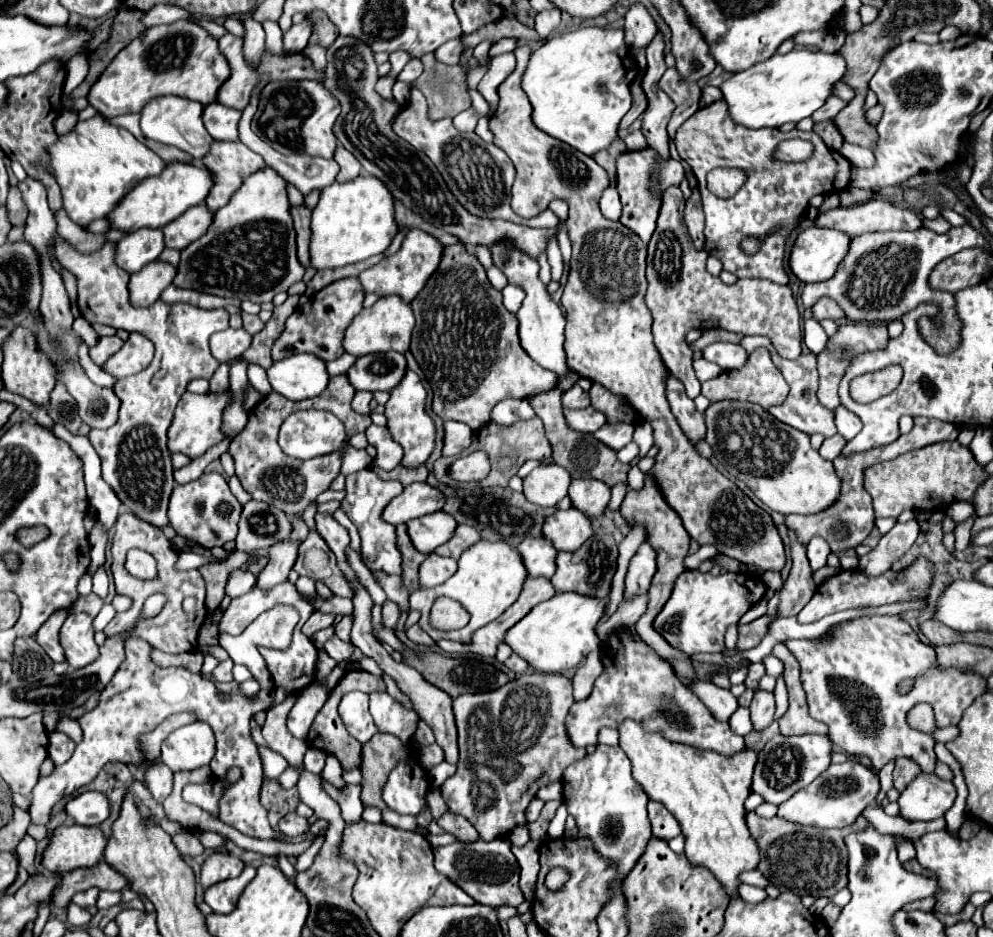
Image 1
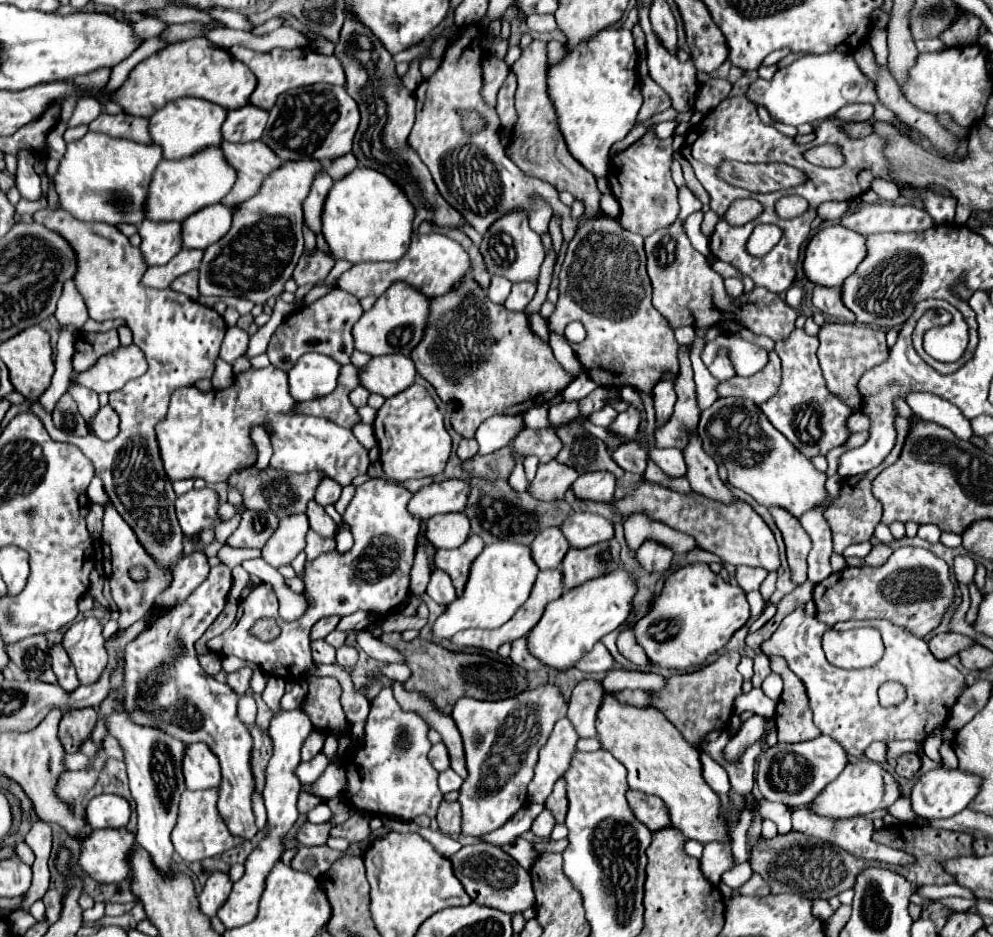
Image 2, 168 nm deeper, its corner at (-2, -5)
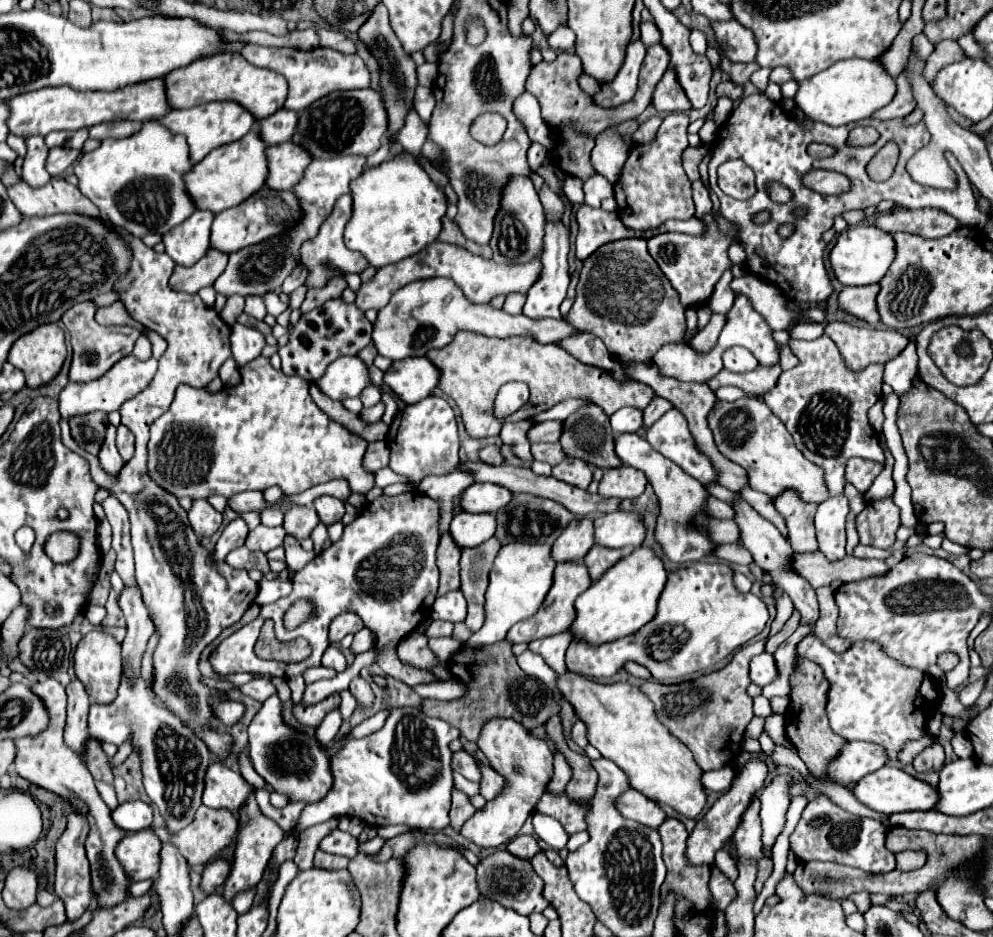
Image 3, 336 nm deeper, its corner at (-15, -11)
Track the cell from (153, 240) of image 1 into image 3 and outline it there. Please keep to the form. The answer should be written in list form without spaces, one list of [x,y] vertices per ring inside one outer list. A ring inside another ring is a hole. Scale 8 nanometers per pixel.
[[[194,212],[178,228],[172,228],[162,236],[166,254],[180,266],[196,264],[204,252],[210,248],[210,224],[214,220],[212,212]]]

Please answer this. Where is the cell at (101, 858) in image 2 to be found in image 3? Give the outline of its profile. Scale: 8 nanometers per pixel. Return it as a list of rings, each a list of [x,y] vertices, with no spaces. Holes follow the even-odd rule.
[[[140,830],[124,836],[116,846],[116,858],[132,882],[140,880],[154,880],[158,876],[160,866],[160,838],[152,830]]]

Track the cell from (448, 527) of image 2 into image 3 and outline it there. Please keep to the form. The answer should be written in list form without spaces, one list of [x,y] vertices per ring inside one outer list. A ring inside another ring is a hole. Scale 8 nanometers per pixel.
[[[458,514],[450,524],[450,536],[456,546],[472,548],[494,536],[496,518],[494,514]]]

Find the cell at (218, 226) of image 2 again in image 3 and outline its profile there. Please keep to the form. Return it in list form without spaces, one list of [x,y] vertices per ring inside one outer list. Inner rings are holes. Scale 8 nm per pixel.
[[[258,190],[242,204],[222,210],[216,214],[212,222],[212,234],[210,234],[210,248],[216,248],[220,252],[236,252],[240,248],[246,248],[250,244],[256,244],[260,240],[266,240],[286,228],[286,214],[288,214],[288,226],[296,224],[300,220],[300,206],[292,192],[270,192],[270,190]]]

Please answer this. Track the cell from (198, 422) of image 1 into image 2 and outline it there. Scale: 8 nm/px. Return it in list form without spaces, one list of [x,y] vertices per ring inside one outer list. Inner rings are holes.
[[[267,366],[267,368],[249,368],[237,376],[237,380],[225,388],[225,390],[209,390],[209,392],[199,392],[195,386],[185,386],[177,388],[171,392],[169,398],[169,408],[167,414],[161,422],[155,426],[157,442],[159,442],[159,454],[163,460],[165,474],[171,482],[175,480],[187,480],[187,478],[201,478],[207,484],[217,484],[225,482],[233,472],[245,470],[253,466],[253,440],[251,440],[251,428],[261,426],[267,430],[271,446],[273,446],[273,456],[269,466],[283,470],[283,472],[311,472],[311,470],[321,470],[327,478],[339,482],[341,486],[349,486],[353,478],[359,474],[367,474],[369,468],[369,456],[367,448],[359,444],[359,440],[353,436],[351,430],[337,426],[331,420],[317,418],[317,416],[305,416],[295,412],[297,400],[289,394],[289,384],[287,384],[287,372]]]

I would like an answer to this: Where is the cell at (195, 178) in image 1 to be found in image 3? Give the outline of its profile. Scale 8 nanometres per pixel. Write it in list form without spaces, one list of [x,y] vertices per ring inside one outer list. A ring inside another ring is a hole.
[[[252,126],[252,132],[244,136],[244,140],[236,144],[226,144],[224,148],[216,148],[216,152],[210,152],[200,160],[200,164],[194,164],[184,176],[186,194],[194,202],[198,210],[210,210],[214,214],[232,208],[234,204],[244,202],[248,196],[258,192],[264,184],[266,170],[266,156],[264,156],[266,144],[258,136],[258,126]]]

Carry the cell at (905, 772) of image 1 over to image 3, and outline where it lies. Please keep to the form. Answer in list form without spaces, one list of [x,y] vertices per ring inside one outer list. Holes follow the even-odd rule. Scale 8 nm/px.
[[[932,744],[924,748],[916,758],[914,758],[914,768],[916,772],[938,772],[944,766],[944,750],[940,744]]]

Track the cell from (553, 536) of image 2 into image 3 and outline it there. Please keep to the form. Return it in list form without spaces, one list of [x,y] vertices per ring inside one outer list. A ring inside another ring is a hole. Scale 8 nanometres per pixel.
[[[590,518],[572,520],[552,546],[552,558],[556,562],[580,562],[594,546],[594,532]]]

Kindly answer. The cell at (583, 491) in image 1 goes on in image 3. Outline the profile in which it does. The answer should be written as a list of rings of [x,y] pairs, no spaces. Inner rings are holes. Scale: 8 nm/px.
[[[620,466],[620,468],[612,468],[606,470],[600,484],[598,484],[598,494],[606,496],[606,498],[636,498],[644,492],[646,486],[646,476],[644,472],[632,468],[632,466]]]

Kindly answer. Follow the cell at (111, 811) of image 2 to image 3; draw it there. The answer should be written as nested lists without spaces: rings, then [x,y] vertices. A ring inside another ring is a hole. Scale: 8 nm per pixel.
[[[124,802],[116,810],[112,810],[112,820],[116,820],[118,828],[126,832],[146,830],[152,824],[152,808],[146,802]]]

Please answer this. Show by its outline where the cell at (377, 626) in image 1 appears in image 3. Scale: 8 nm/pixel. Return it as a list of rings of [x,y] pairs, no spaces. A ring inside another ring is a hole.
[[[318,524],[310,536],[314,540],[314,548],[316,548],[316,554],[320,554],[324,548],[332,546],[330,542],[330,536],[328,536],[328,528],[324,524]]]

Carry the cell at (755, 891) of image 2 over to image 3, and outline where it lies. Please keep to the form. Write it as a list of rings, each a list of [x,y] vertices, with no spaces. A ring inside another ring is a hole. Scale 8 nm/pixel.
[[[764,858],[764,860],[758,864],[758,880],[756,880],[756,892],[758,892],[758,894],[762,892],[764,882],[768,880],[768,876],[772,874],[772,868],[774,868],[774,864],[772,864],[768,858]]]

